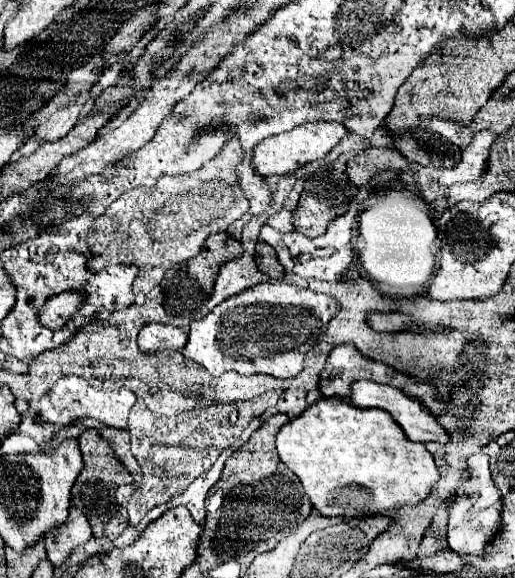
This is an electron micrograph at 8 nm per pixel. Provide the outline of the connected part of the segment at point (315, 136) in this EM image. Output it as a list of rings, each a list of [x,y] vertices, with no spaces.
[[[316,121],[316,123],[304,123],[300,127],[294,127],[292,131],[280,133],[280,135],[272,135],[262,139],[256,147],[254,147],[254,159],[252,159],[252,167],[256,169],[256,173],[268,177],[268,175],[286,175],[296,171],[298,167],[314,161],[314,159],[322,159],[328,155],[328,151],[340,143],[340,139],[346,135],[346,127],[340,123],[328,123],[328,121]]]

